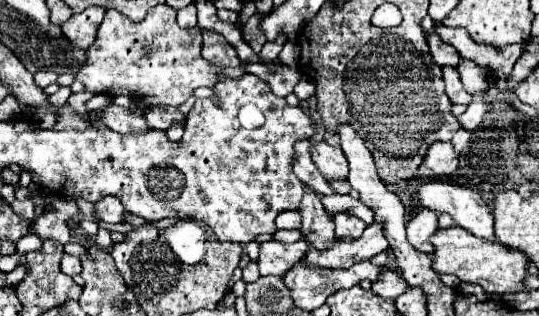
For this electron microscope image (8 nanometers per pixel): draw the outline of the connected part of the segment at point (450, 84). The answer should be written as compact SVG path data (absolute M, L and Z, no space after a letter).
M443 66L443 80L445 80L445 92L453 100L453 104L469 104L471 102L471 94L465 92L457 68Z

